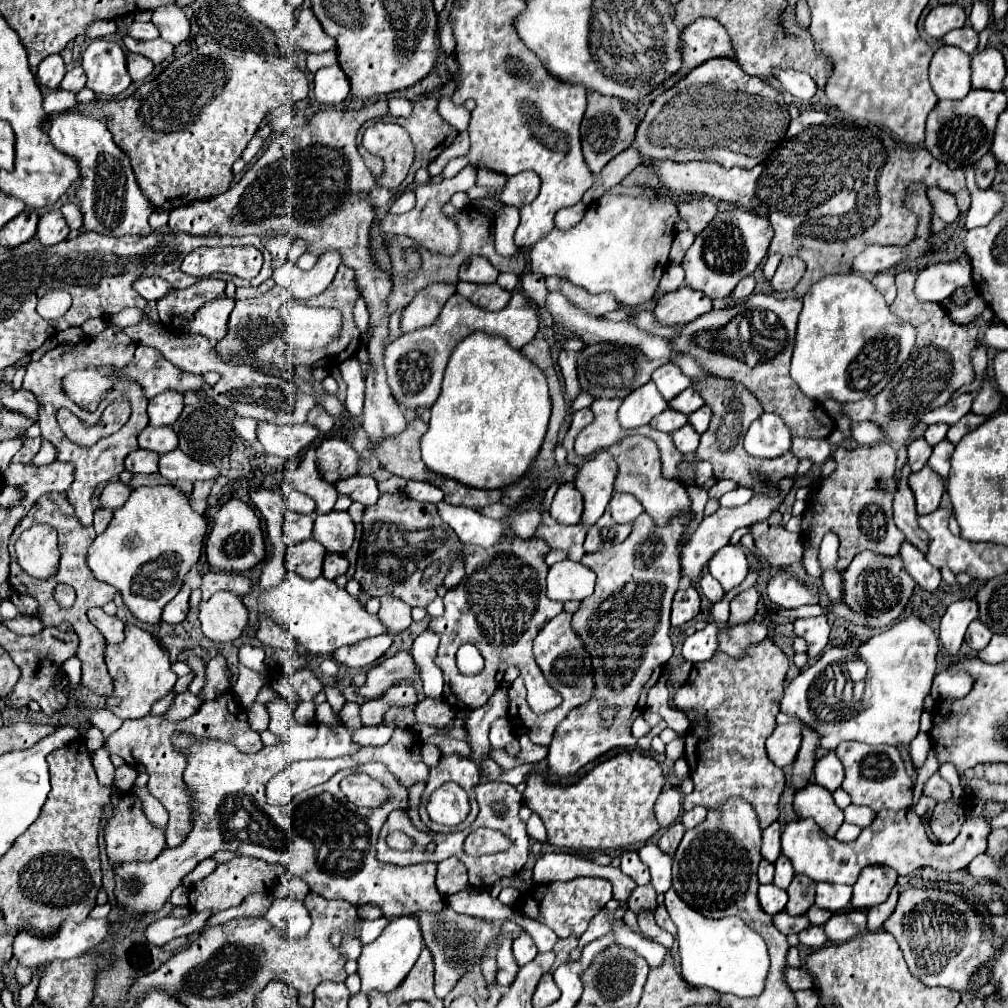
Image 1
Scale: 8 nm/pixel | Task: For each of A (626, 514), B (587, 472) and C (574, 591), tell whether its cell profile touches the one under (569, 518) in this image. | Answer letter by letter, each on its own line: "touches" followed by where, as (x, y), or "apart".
A: apart
B: touches (582, 500)
C: apart

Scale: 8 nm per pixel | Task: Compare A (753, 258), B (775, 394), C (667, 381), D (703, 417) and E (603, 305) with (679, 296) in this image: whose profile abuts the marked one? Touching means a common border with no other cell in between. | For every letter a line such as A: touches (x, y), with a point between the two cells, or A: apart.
A: touches (699, 290)
B: touches (697, 317)
C: apart
D: apart
E: apart

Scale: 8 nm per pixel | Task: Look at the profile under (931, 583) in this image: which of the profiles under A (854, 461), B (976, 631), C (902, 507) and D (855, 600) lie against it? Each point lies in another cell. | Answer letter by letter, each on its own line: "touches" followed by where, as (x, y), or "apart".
A: touches (899, 547)
B: apart
C: touches (914, 545)
D: touches (906, 570)

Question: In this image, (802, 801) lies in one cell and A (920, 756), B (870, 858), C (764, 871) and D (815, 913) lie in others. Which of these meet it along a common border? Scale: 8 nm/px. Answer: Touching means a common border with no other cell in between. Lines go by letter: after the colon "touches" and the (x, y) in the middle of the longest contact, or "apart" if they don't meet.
A: apart
B: touches (818, 825)
C: apart
D: apart

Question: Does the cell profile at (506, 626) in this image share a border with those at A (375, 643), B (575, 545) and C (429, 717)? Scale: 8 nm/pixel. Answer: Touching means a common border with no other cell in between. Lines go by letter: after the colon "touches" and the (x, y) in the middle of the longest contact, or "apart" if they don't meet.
A: apart
B: touches (543, 540)
C: touches (448, 702)

